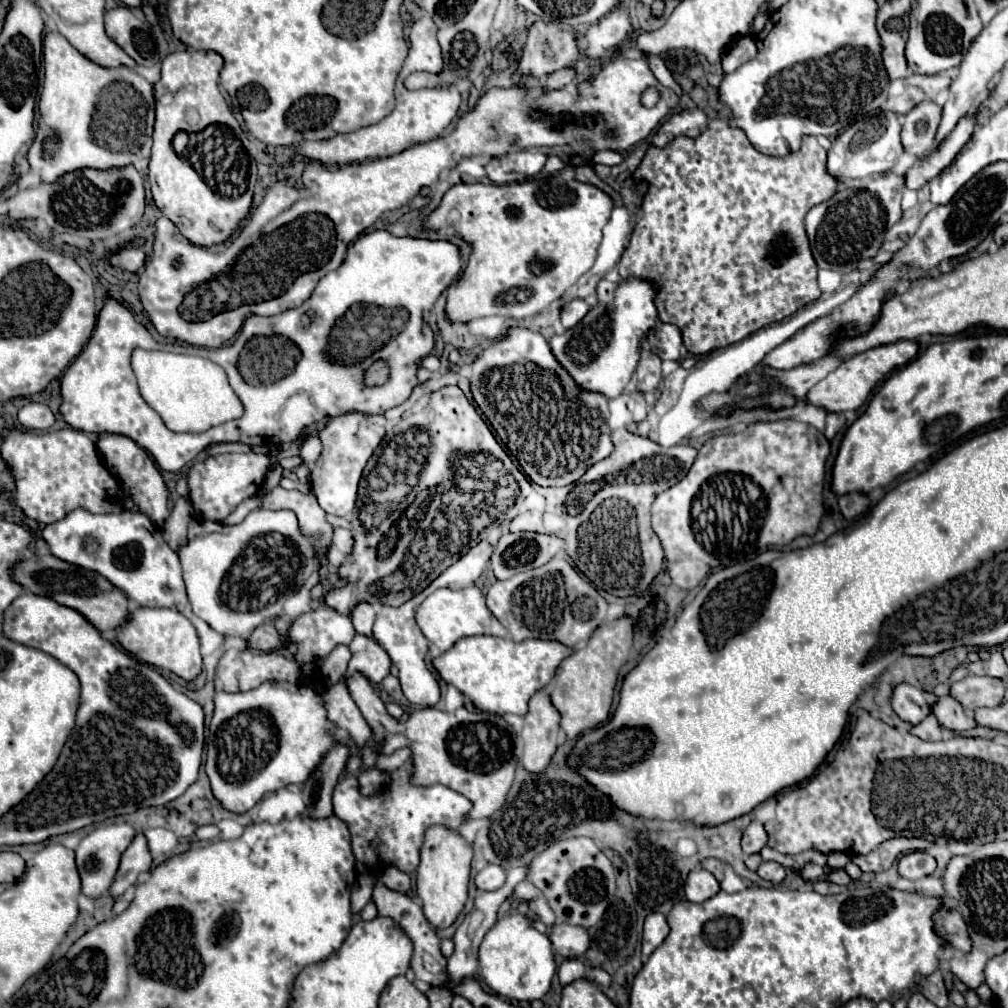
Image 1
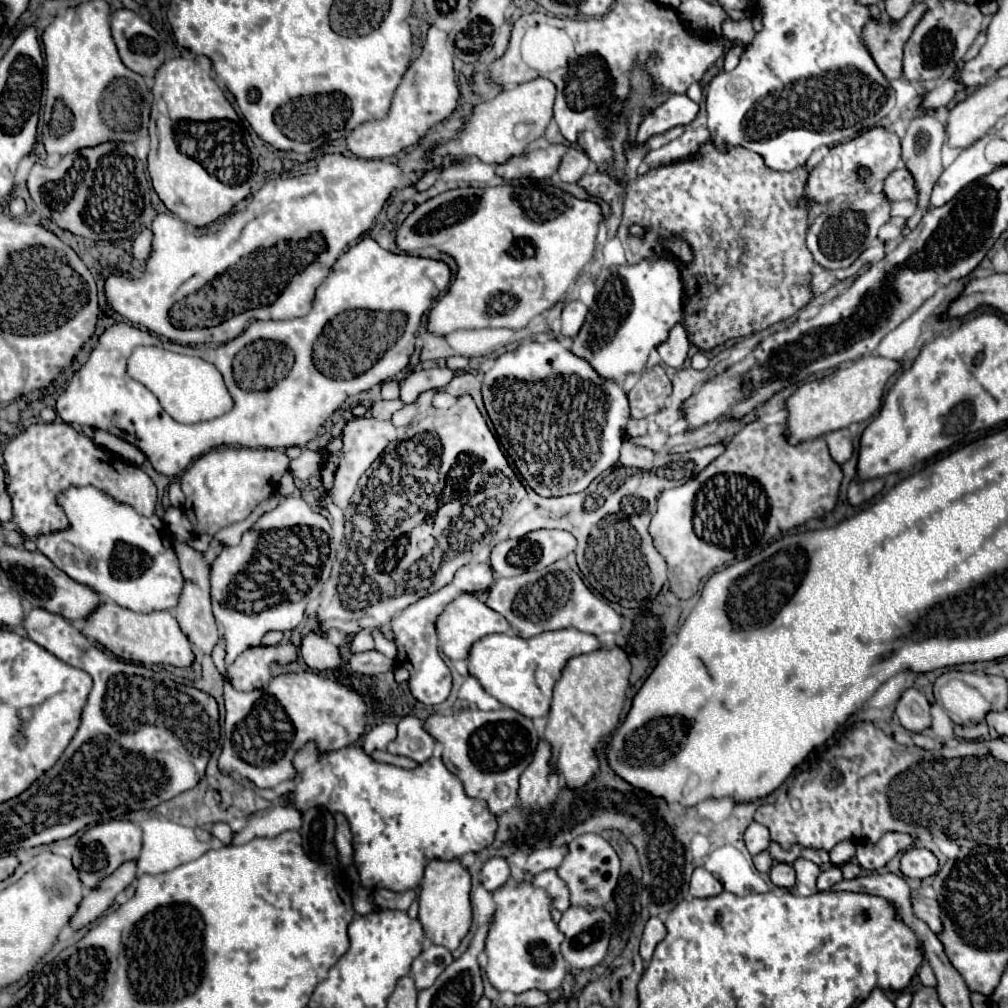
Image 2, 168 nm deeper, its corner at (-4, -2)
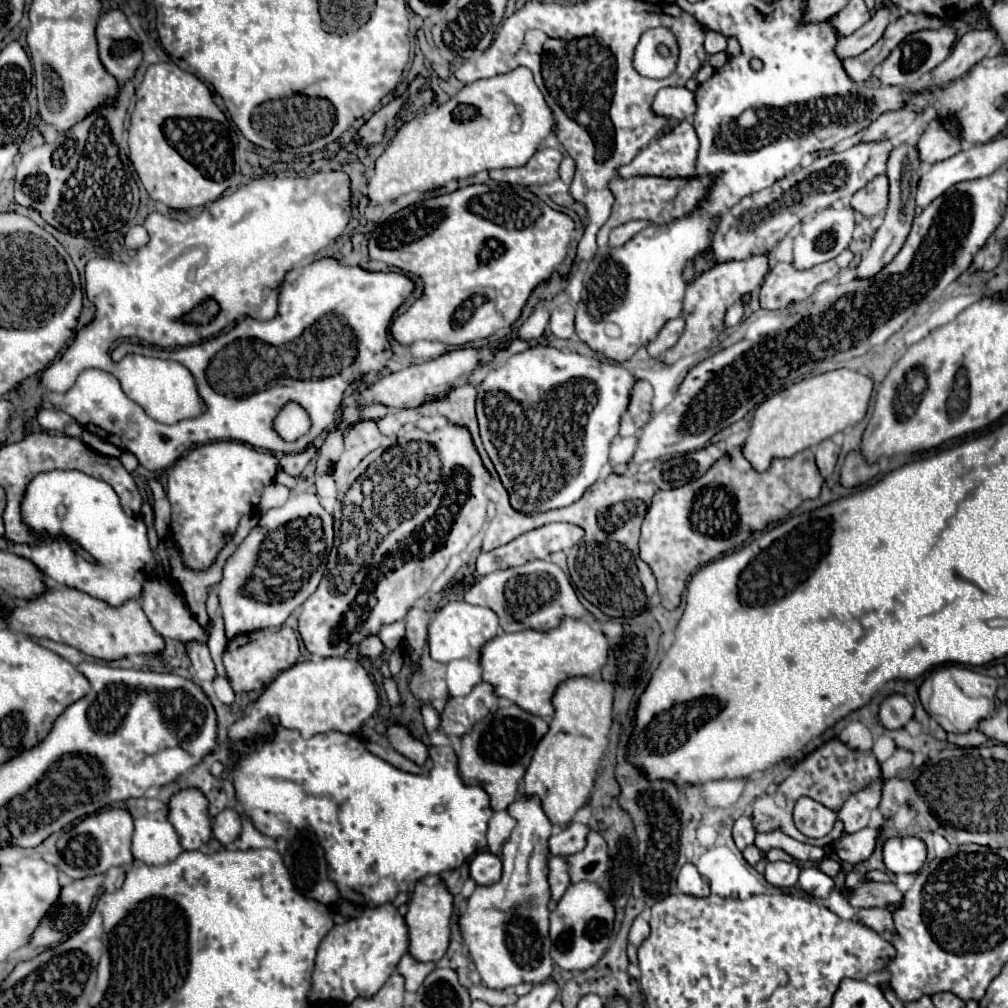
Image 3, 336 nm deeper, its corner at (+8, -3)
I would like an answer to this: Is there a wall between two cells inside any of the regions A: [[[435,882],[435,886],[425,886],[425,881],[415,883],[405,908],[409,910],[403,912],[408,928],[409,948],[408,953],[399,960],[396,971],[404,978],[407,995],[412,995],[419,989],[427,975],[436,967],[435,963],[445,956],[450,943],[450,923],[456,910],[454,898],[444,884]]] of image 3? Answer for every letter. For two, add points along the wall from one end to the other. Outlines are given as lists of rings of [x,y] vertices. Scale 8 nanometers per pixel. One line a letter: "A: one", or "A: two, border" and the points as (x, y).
A: two, border (407, 953), (410, 953), (418, 961), (432, 961), (434, 963)

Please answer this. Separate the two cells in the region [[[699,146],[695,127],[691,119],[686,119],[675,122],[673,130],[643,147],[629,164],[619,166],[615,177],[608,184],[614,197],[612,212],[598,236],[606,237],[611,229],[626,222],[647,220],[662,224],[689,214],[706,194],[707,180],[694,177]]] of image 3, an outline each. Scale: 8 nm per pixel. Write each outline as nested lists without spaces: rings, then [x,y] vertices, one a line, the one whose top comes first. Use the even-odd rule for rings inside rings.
[[[691,119],[678,121],[673,124],[673,130],[653,140],[649,146],[643,147],[629,162],[619,166],[616,177],[634,178],[634,176],[658,176],[661,178],[691,178],[694,177],[694,166],[700,146],[695,127]]]
[[[634,176],[634,178],[614,177],[609,181],[609,191],[613,193],[614,204],[610,218],[600,228],[599,237],[606,237],[610,230],[622,226],[626,222],[647,220],[652,223],[662,224],[672,222],[689,214],[697,206],[699,200],[706,194],[707,180],[691,178],[661,178],[658,176]]]

